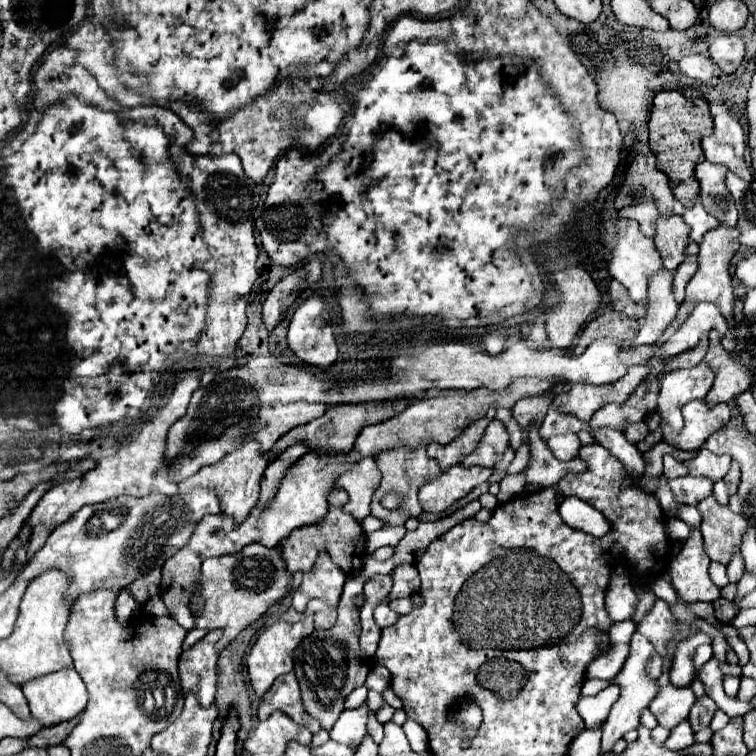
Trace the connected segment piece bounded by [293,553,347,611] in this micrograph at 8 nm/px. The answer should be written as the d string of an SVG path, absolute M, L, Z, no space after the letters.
M319 553L315 565L303 575L303 583L293 595L293 607L297 611L305 611L307 601L315 597L335 605L341 597L345 579L347 575L331 561L331 557L327 553Z

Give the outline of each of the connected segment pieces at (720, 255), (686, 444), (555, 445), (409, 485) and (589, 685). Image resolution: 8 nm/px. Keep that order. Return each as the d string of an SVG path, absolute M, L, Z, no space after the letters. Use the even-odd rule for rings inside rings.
M721 223L719 227L715 227L715 229L711 229L709 233L703 235L703 241L699 243L699 269L697 269L697 275L691 277L691 281L687 283L687 297L681 303L679 315L675 317L671 327L679 327L685 321L685 317L693 311L693 307L701 301L715 303L721 309L721 313L725 315L727 323L733 325L733 285L731 285L729 265L731 265L733 255L739 251L737 237L739 237L739 231L735 227L727 227L725 223Z
M703 399L691 401L682 407L683 431L679 431L679 433L671 431L671 425L663 419L661 433L663 433L663 439L667 439L669 443L675 443L673 447L679 447L685 451L697 451L711 433L715 433L717 429L727 425L729 415L731 413L729 413L727 403L707 407Z
M567 433L567 435L553 435L547 439L547 447L553 451L553 455L559 461L569 461L577 455L581 443L577 439L575 433Z
M399 445L399 447L395 447L395 449L385 449L385 451L377 453L373 459L375 459L377 467L379 467L381 473L383 473L383 481L381 481L381 487L375 491L375 497L373 497L373 503L371 503L371 513L373 513L375 517L383 519L383 521L389 523L389 525L405 525L407 519L419 517L419 515L423 513L423 509L421 509L419 499L417 499L417 491L419 491L419 487L421 487L423 483L427 483L429 479L433 479L435 475L441 473L437 461L427 455L427 445L419 445L419 447L403 447L403 445ZM387 491L403 493L403 495L405 495L405 503L403 503L399 509L393 509L393 511L381 507L379 499L381 499L381 495L387 493Z
M633 633L629 659L627 659L627 663L623 665L621 673L619 673L613 681L600 679L586 679L584 681L581 689L582 696L595 696L602 691L602 689L605 689L613 683L617 683L617 685L621 687L621 697L619 697L617 703L611 707L611 713L609 713L607 721L605 721L603 727L601 727L601 733L603 733L603 737L601 737L601 753L609 753L611 747L613 747L613 743L615 743L617 739L621 739L623 733L633 731L633 729L639 727L639 723L641 723L641 711L647 709L647 707L651 705L651 699L655 699L655 695L659 693L657 679L651 679L651 677L647 675L647 663L649 663L649 659L651 659L651 655L655 655L655 653L657 653L657 651L655 651L653 643L651 643L647 637L643 637L641 633Z

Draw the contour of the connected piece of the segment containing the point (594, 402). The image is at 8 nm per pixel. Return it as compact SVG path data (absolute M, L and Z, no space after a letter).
M631 365L627 375L611 385L589 385L589 383L571 383L569 391L555 397L555 405L563 407L563 411L577 415L581 421L589 421L595 411L599 411L607 403L621 405L635 387L649 375L647 365Z

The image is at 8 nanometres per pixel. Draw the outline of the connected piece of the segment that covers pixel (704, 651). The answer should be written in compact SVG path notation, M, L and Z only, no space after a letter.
M701 645L701 647L697 647L695 649L695 653L693 653L693 663L695 663L695 671L699 671L709 659L713 657L713 653L711 653L711 645Z

